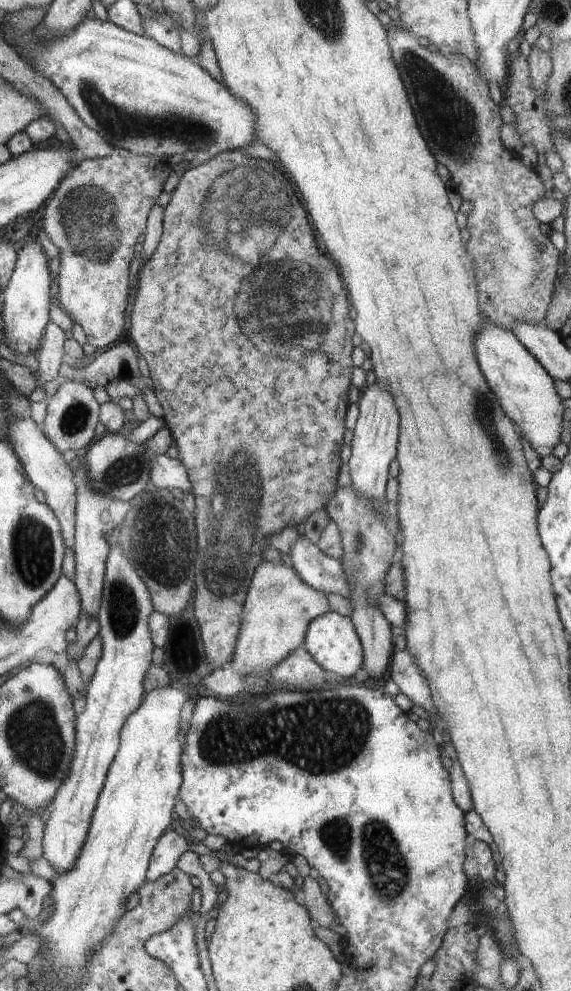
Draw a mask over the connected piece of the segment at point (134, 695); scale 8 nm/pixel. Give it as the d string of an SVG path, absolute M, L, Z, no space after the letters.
M120 543L111 546L105 564L103 595L101 598L101 607L99 610L99 616L97 618L97 621L99 622L98 635L101 638L102 643L102 654L100 660L98 661L98 664L96 665L95 673L92 675L91 681L87 686L88 690L85 696L86 706L84 706L84 710L82 710L80 714L76 714L75 716L75 751L67 779L65 780L65 783L61 784L61 787L59 788L58 791L56 791L54 798L51 800L49 814L50 818L48 818L48 823L45 824L43 830L43 856L48 859L48 862L51 862L53 864L53 867L57 870L58 873L63 873L66 872L67 870L73 869L74 863L76 862L76 859L78 858L78 855L82 850L83 844L85 843L86 835L88 834L88 829L90 828L90 821L92 820L92 815L94 814L94 809L96 808L96 803L98 797L100 796L100 791L102 790L102 787L105 784L108 769L110 768L110 765L112 764L112 761L114 760L114 757L118 752L120 744L121 728L124 726L126 719L133 712L136 712L136 710L138 710L138 707L142 704L145 693L143 682L144 679L146 678L147 670L150 668L150 665L152 664L152 650L155 647L154 643L152 642L150 631L147 625L149 616L154 611L155 608L153 607L153 602L151 601L151 596L150 593L148 592L148 587L143 583L143 580L139 578L138 574L136 574L134 567L131 567L131 564L129 563L129 560L127 559L127 556L123 551L123 548L120 546Z

